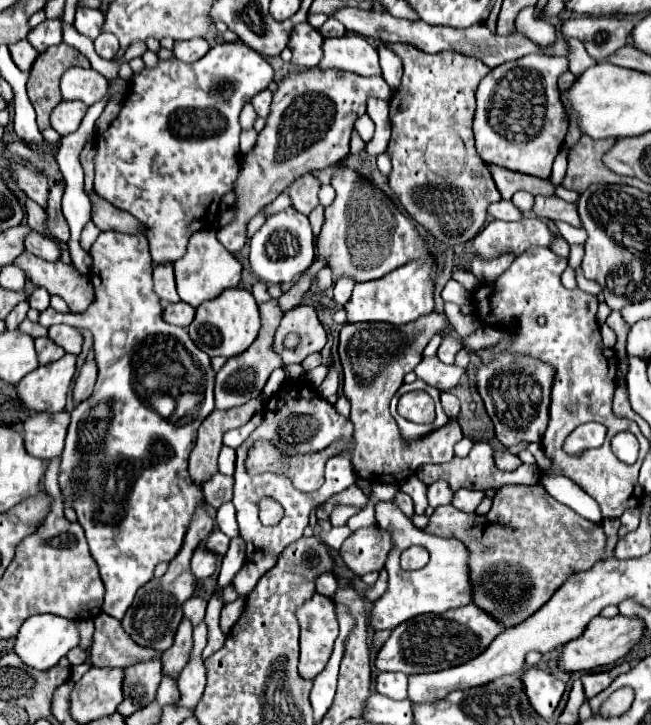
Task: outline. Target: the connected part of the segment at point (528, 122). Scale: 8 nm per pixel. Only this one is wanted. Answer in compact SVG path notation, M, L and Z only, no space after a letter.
M524 55L494 67L478 85L474 137L478 155L492 165L548 179L564 143L568 123L560 103L558 77L568 71L566 57Z

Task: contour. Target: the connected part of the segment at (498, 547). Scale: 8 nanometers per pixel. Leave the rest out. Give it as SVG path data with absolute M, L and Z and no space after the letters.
M504 485L496 491L486 521L476 521L476 517L475 513L458 511L454 505L436 507L424 531L454 537L468 547L474 605L498 619L504 629L534 615L572 573L586 571L600 561L606 545L604 531L598 525L546 495L544 487Z

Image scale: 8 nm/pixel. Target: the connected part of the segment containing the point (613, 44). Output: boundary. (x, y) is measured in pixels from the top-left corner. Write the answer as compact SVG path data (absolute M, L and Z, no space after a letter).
M576 17L562 25L564 37L576 37L584 43L588 55L594 61L604 61L608 55L630 43L634 25L618 17Z

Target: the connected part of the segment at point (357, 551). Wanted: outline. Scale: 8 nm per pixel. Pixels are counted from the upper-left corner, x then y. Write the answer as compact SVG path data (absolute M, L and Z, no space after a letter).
M378 525L362 527L354 531L340 547L340 555L344 563L358 575L366 575L370 571L380 571L392 551L392 535L382 531Z

